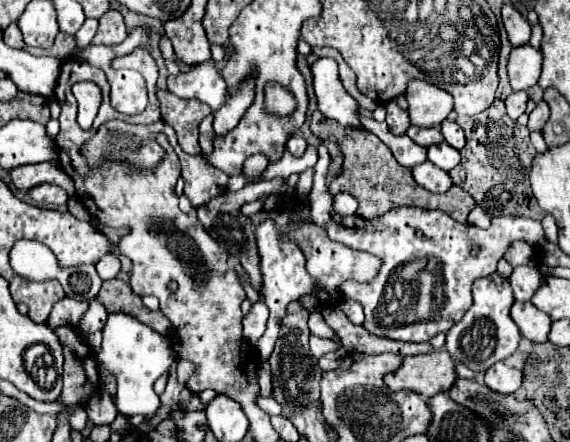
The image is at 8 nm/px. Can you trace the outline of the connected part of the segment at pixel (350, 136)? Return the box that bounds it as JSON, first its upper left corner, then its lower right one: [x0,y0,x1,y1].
[311,110,475,222]

